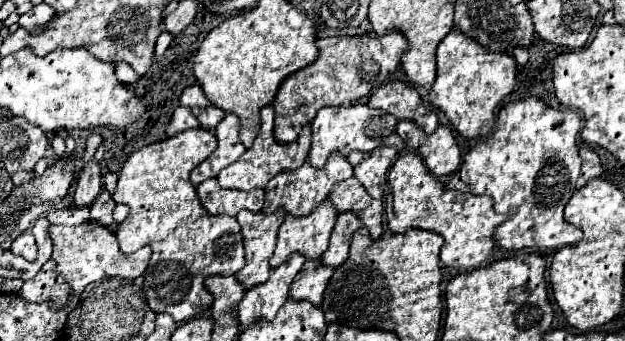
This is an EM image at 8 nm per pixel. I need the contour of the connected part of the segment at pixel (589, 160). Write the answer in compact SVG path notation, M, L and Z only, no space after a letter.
M581 147L579 155L583 159L583 165L581 165L581 175L577 179L577 187L583 187L587 181L599 177L603 173L603 167L601 167L599 155L591 147Z

